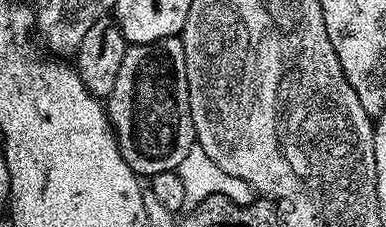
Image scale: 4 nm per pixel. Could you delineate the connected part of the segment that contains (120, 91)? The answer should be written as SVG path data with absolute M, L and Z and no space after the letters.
M182 38L128 46L121 73L117 73L117 85L113 85L113 93L105 100L105 110L121 157L125 157L136 176L154 177L179 168L185 153L197 143L189 109Z

